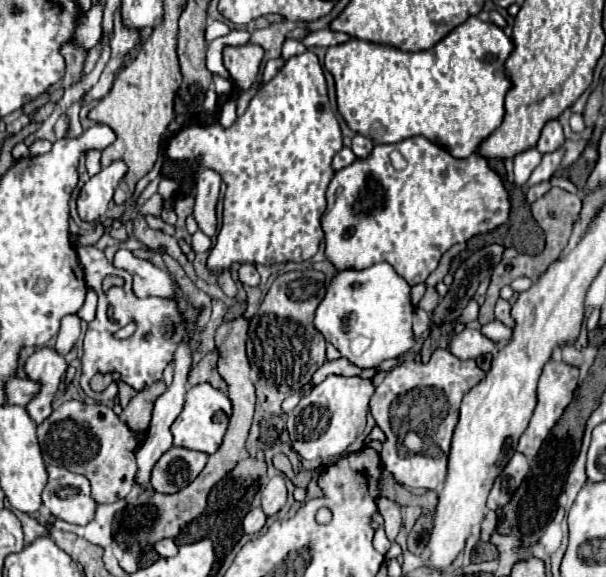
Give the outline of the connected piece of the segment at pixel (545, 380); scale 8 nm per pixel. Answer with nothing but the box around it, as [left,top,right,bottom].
[518,359,578,459]

